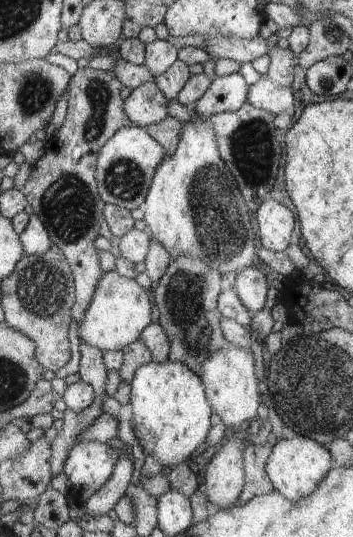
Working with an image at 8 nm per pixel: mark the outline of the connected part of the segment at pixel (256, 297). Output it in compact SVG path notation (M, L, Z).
M254 267L240 271L233 286L248 311L257 313L265 307L269 283L262 271Z

